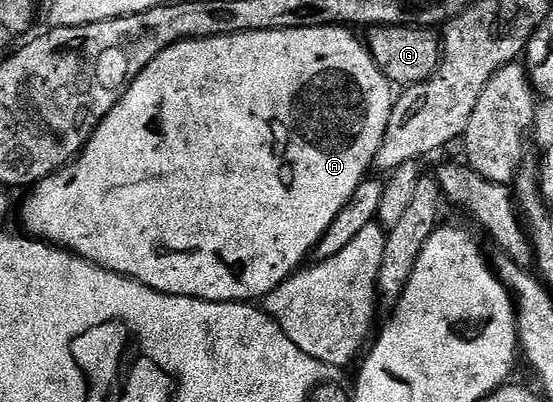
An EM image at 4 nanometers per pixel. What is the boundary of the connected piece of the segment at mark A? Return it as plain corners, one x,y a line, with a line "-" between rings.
321,26
320,28
302,28
301,30
261,30
260,32
250,32
249,34
233,34
232,36
222,36
221,38
205,38
204,40
182,40
157,54
141,74
127,85
123,97
109,110
109,114
97,126
97,130
89,138
89,142
84,146
80,156
76,156
70,164
49,174
49,178
40,180
38,184
30,189
31,192
23,200
23,228
26,235
37,239
46,240
48,244
54,244
61,248
66,248
69,252
74,252
82,260
93,262
110,272
116,272
122,276
129,276
131,279
141,282
158,292
173,294
174,296
184,296
185,298
197,298
198,300
208,300
218,304
233,304
236,302
259,302
273,290
277,290
282,283
304,267
306,256
310,257
315,251
315,247
321,242
325,230
333,226
333,218
341,214
341,210
355,196
355,191
361,186
361,182
368,179
372,171
377,150
381,150
381,142
385,138
385,130
389,126
391,117
391,106
393,103
393,85
390,80
385,79
381,70
373,62
371,51
367,49
366,43
354,36
352,29
347,26

